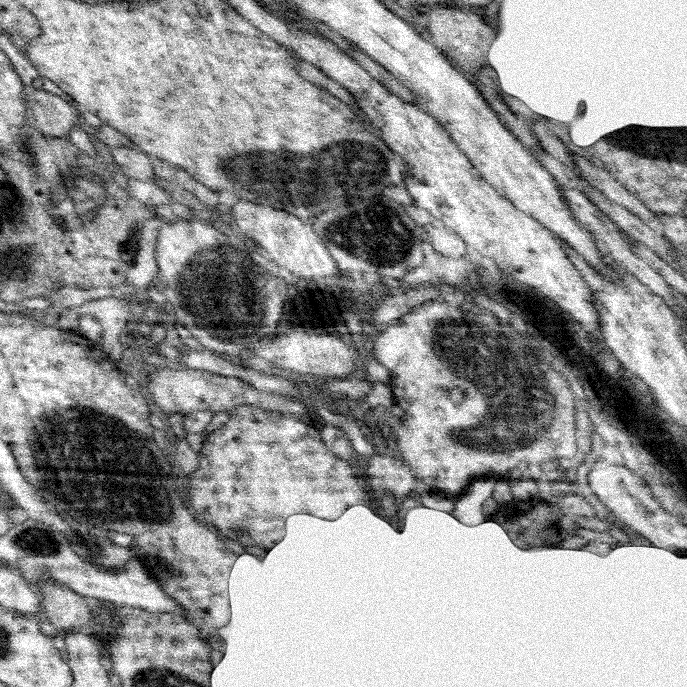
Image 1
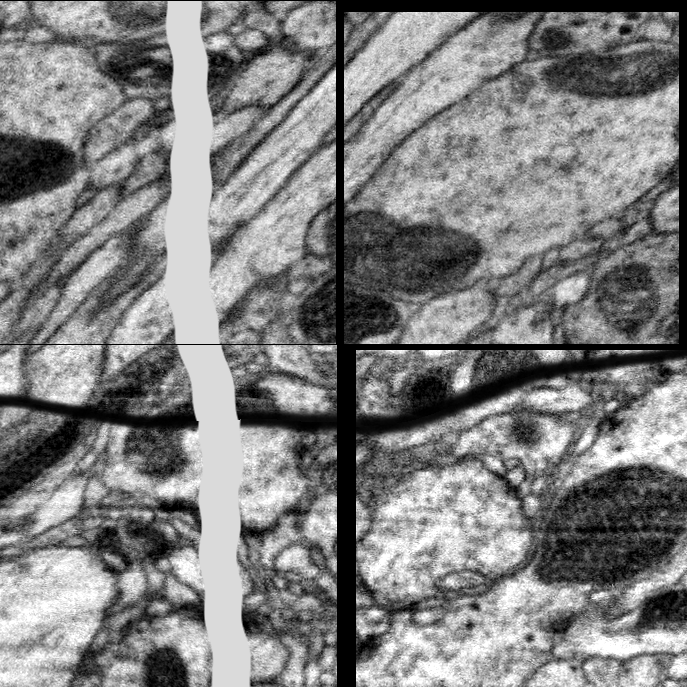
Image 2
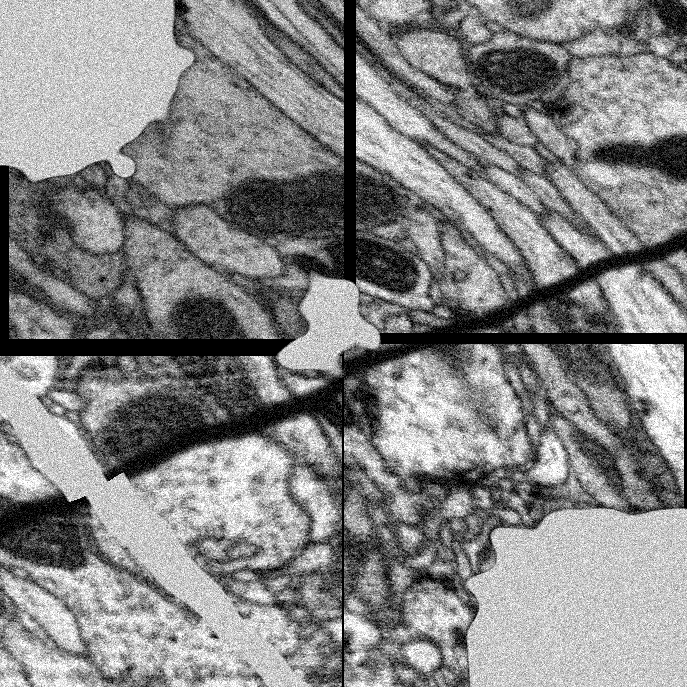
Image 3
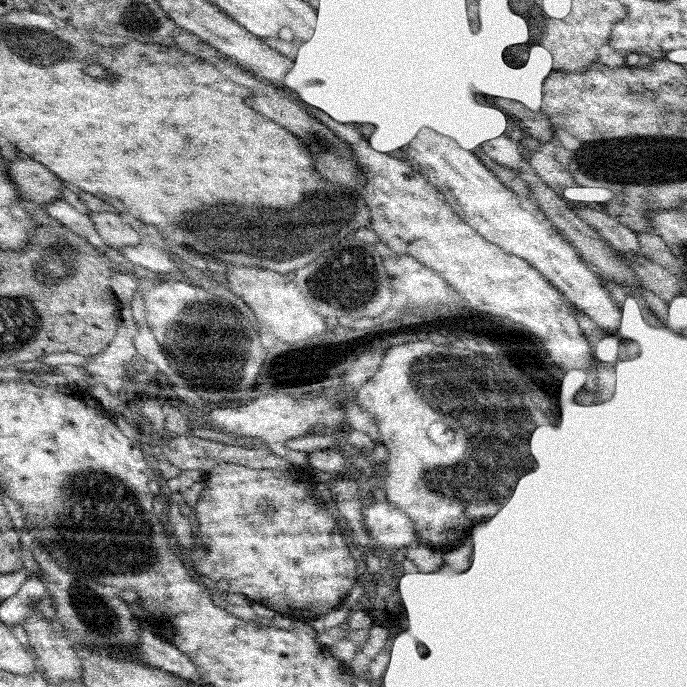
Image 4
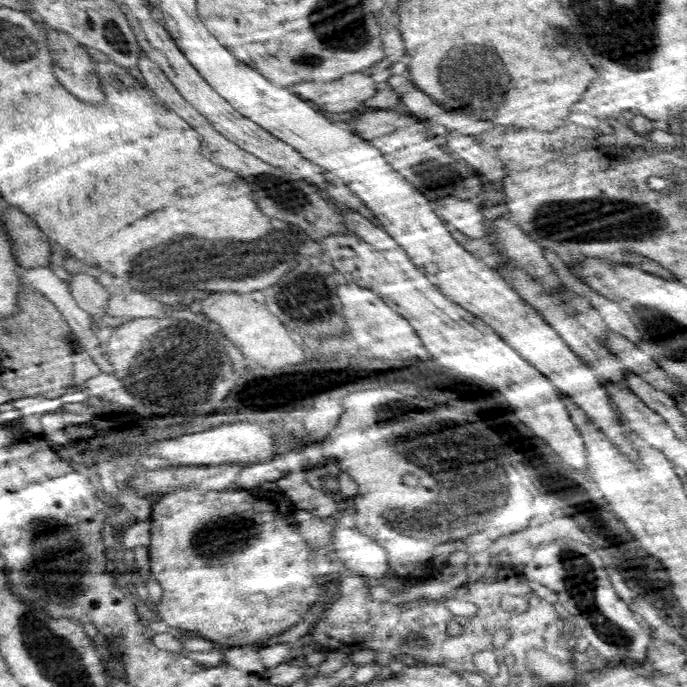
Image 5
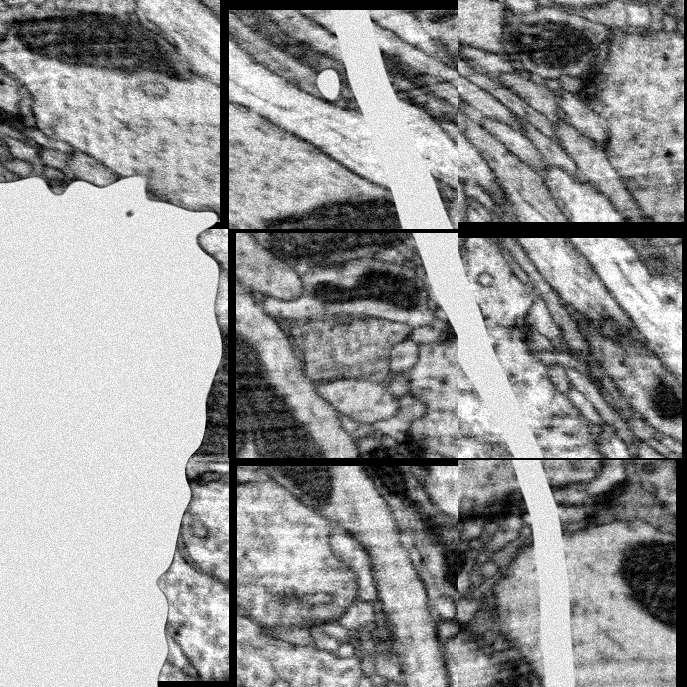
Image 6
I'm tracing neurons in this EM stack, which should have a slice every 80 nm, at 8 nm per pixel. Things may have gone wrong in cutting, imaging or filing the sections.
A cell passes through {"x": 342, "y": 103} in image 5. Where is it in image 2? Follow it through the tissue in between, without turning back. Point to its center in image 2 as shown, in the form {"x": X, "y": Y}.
{"x": 322, "y": 23}

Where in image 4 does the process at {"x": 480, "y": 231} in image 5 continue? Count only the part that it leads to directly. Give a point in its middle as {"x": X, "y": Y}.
{"x": 495, "y": 144}

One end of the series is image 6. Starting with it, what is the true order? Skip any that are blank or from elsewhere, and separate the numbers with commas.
6, 3, 2, 1, 4, 5

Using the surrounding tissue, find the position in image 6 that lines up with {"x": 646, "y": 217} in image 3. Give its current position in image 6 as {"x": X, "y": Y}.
{"x": 666, "y": 194}

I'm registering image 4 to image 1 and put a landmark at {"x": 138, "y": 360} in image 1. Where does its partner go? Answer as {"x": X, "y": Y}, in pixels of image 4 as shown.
{"x": 135, "y": 415}

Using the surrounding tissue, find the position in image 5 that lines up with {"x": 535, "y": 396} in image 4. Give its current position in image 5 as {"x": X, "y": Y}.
{"x": 509, "y": 450}

